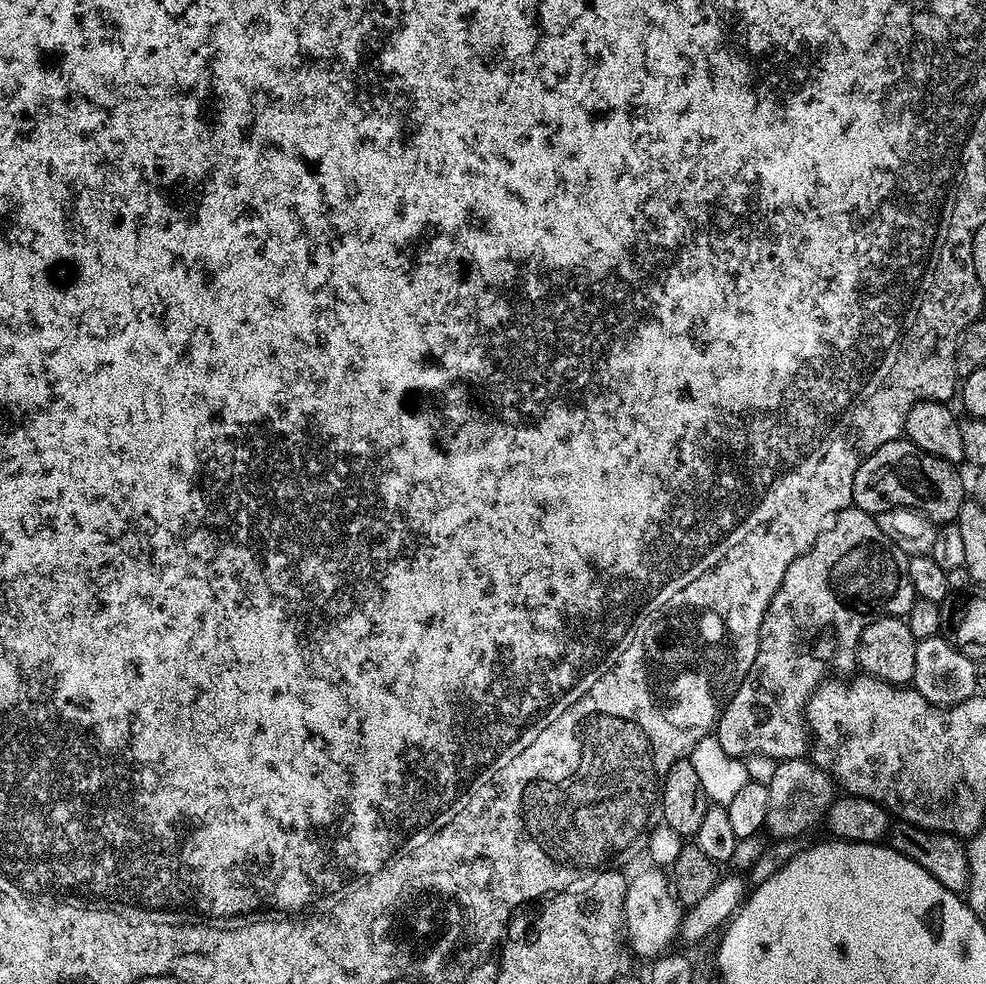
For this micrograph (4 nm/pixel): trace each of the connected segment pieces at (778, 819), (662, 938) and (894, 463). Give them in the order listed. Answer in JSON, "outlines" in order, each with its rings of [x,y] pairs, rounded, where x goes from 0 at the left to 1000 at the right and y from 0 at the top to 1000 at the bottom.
{"outlines":[[[[823,771],[792,772],[785,783],[785,791],[781,791],[779,806],[781,820],[777,823],[777,841],[786,853],[814,851],[818,841],[835,834],[840,827],[840,820],[850,808],[849,798],[845,790],[831,775]]],[[[657,880],[654,886],[643,889],[637,895],[635,917],[633,918],[633,942],[635,955],[641,958],[641,967],[645,972],[664,974],[678,966],[682,954],[690,951],[692,938],[692,920],[686,914],[676,889],[668,881]]],[[[920,445],[904,447],[890,453],[890,457],[886,457],[877,467],[872,470],[870,478],[866,482],[864,512],[876,520],[885,522],[898,520],[904,516],[927,516],[930,520],[936,520],[937,523],[948,528],[950,534],[956,535],[973,525],[974,516],[980,507],[978,488],[970,479],[972,479],[971,473],[935,458],[932,453]]]]}

